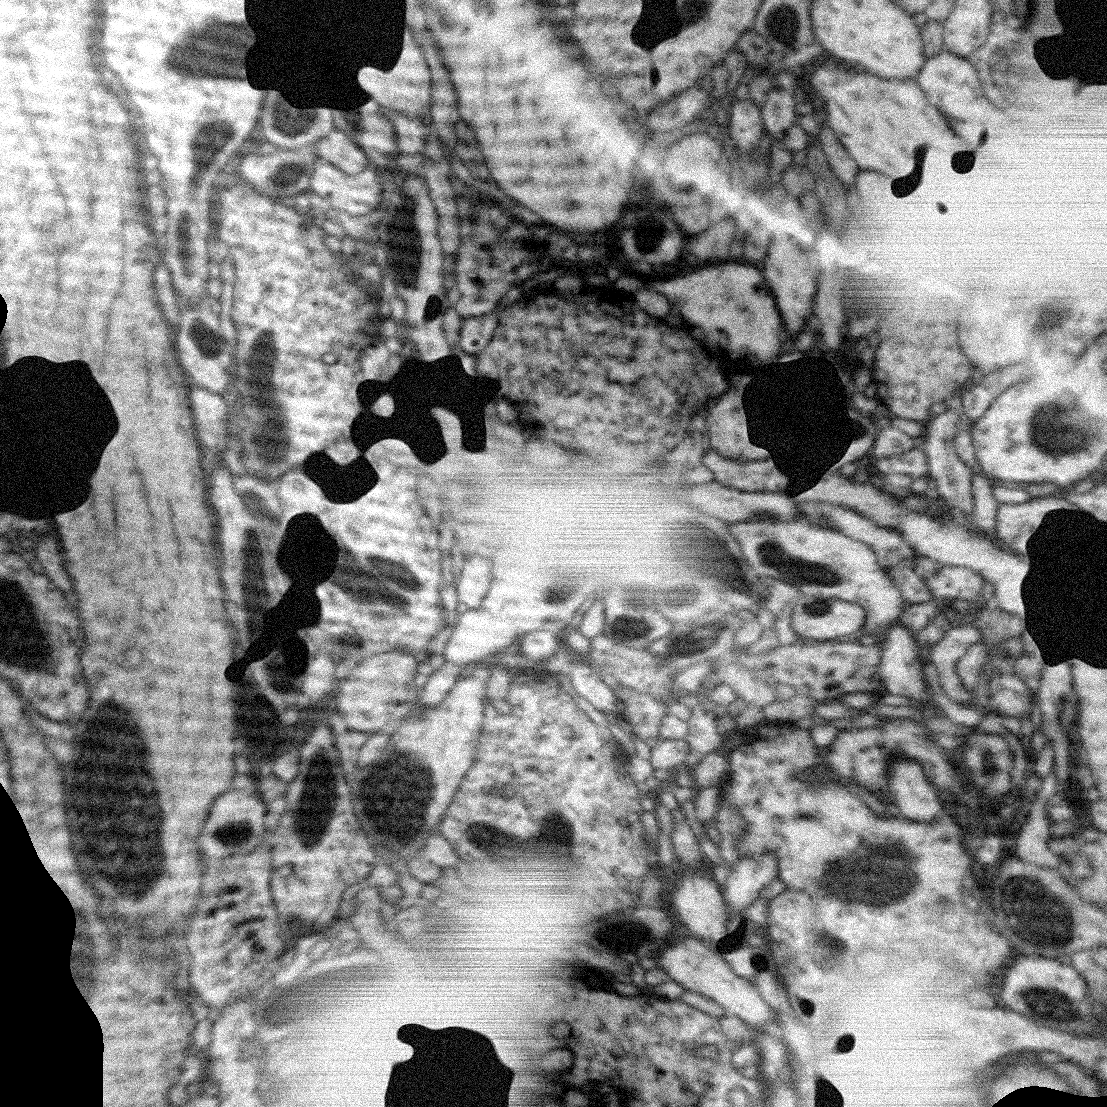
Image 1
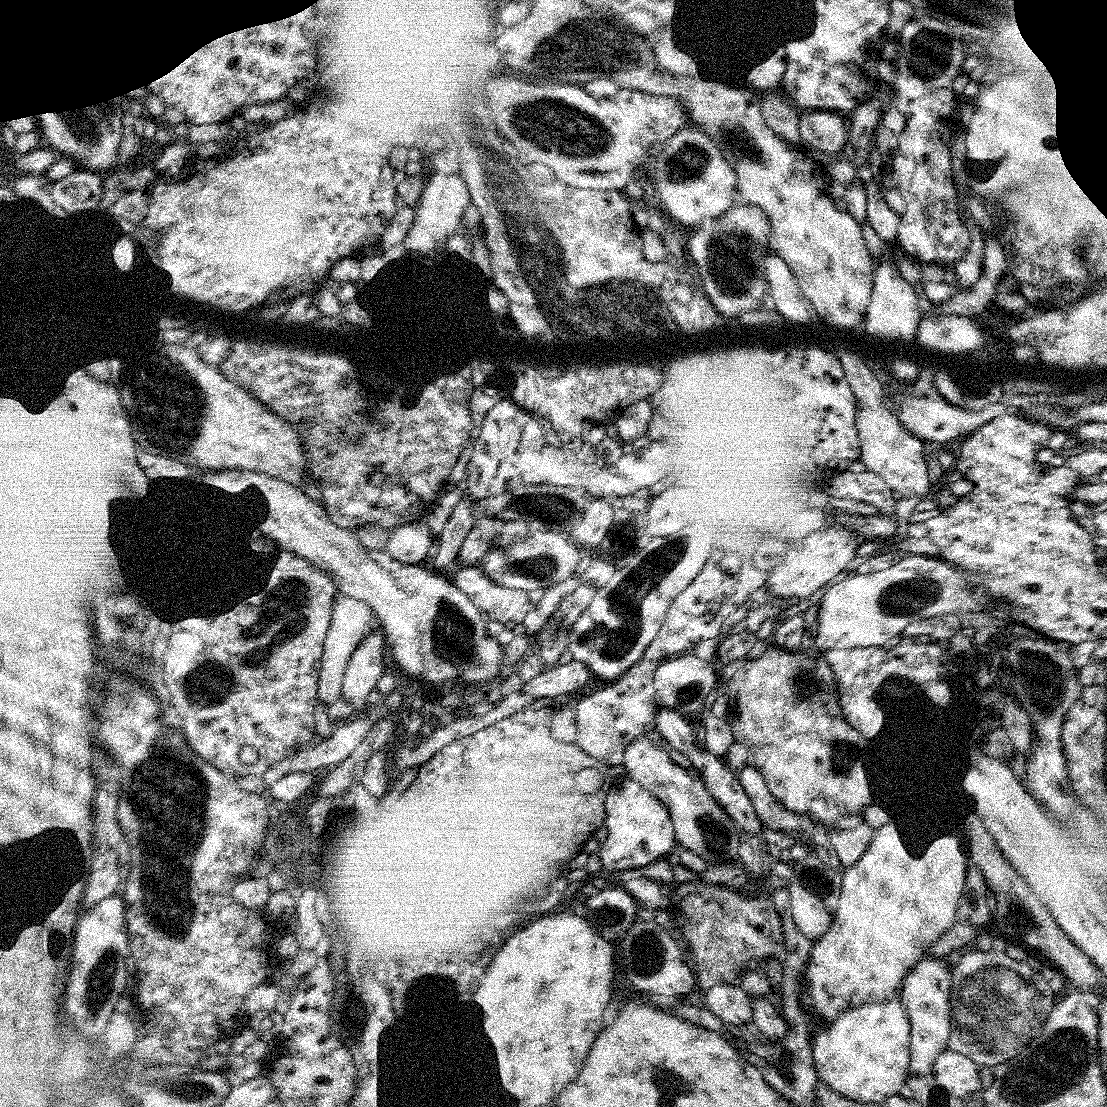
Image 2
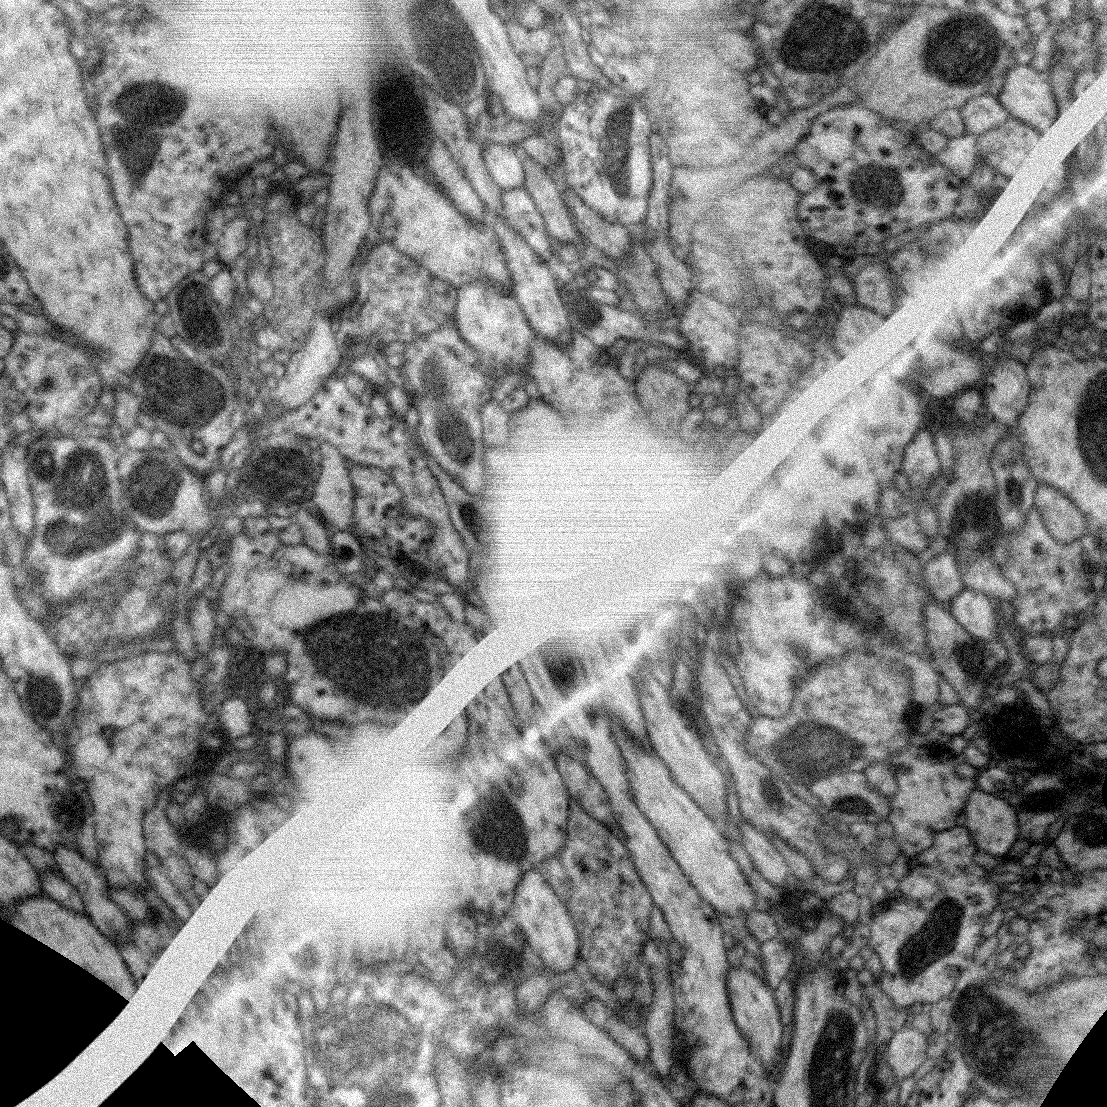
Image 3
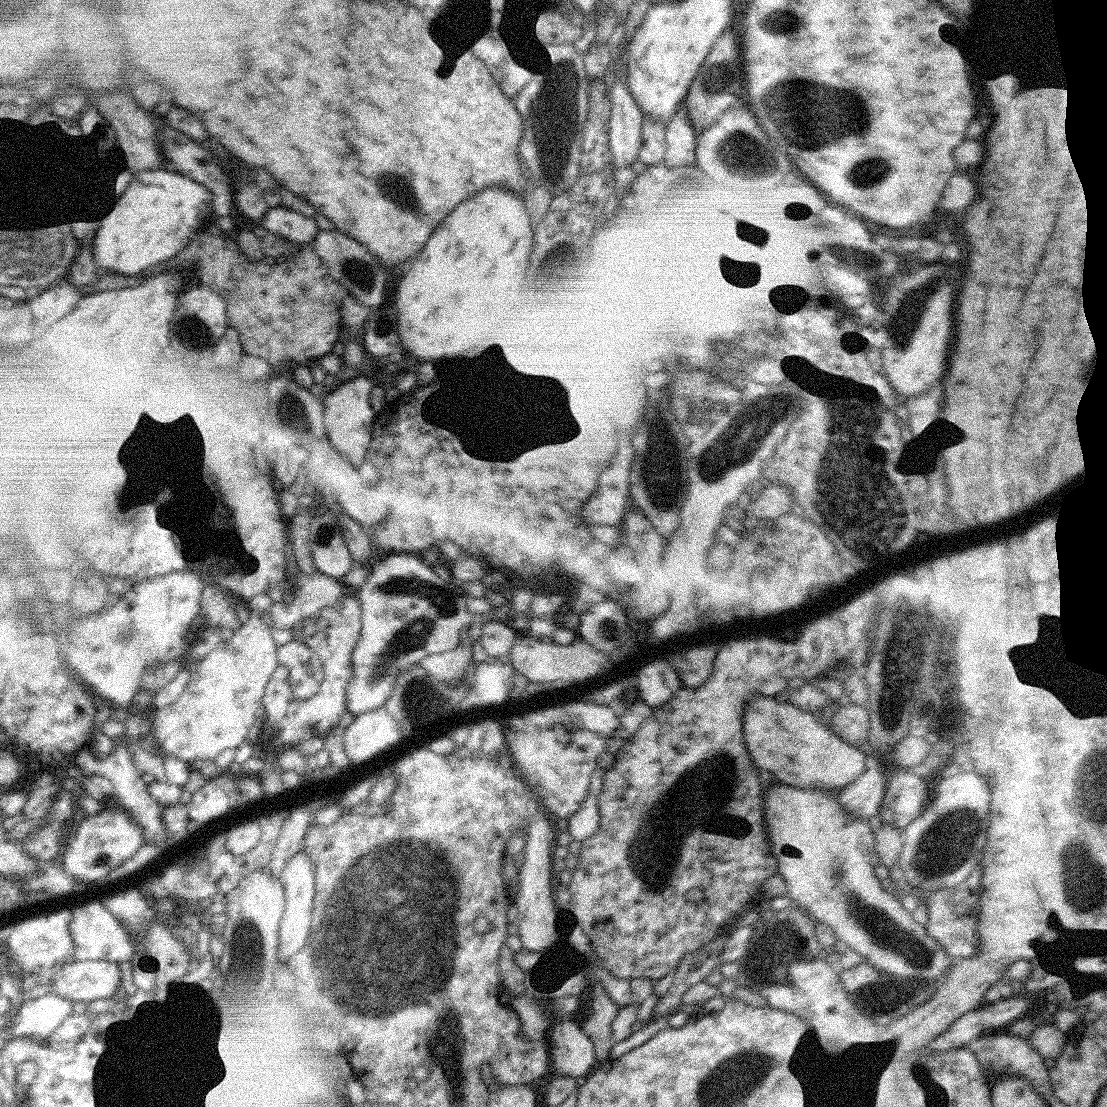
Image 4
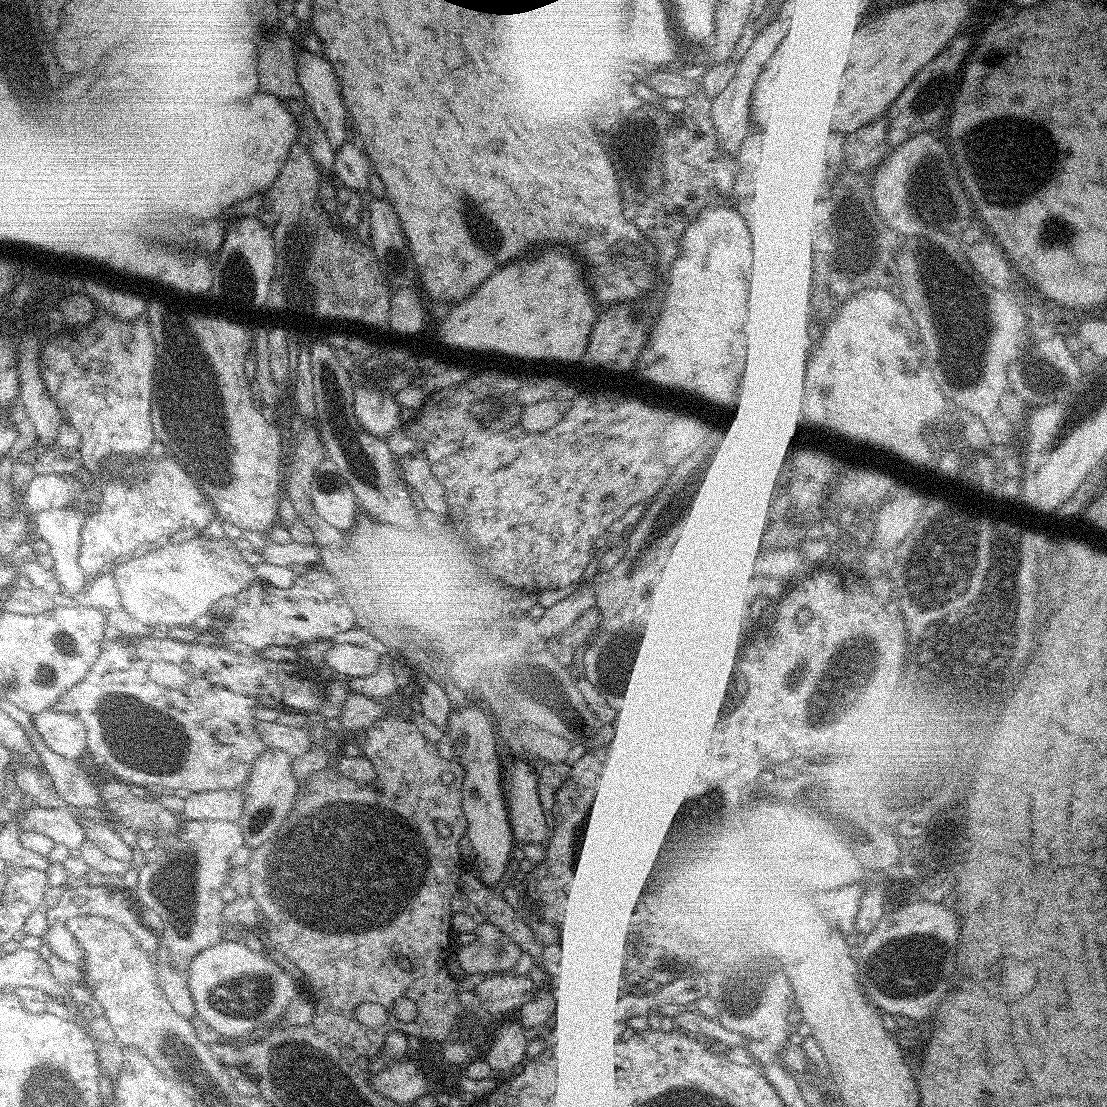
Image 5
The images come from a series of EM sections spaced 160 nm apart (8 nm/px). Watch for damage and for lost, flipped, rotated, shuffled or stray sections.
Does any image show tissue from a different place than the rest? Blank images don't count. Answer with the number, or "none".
3

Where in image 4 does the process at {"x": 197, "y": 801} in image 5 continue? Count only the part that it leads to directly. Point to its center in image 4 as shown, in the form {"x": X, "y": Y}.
{"x": 293, "y": 830}

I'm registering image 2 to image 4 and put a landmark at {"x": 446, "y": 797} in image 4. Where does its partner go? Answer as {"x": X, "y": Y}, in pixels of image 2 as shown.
{"x": 592, "y": 399}

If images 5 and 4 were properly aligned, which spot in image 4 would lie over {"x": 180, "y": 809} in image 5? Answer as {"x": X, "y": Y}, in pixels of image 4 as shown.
{"x": 228, "y": 919}

